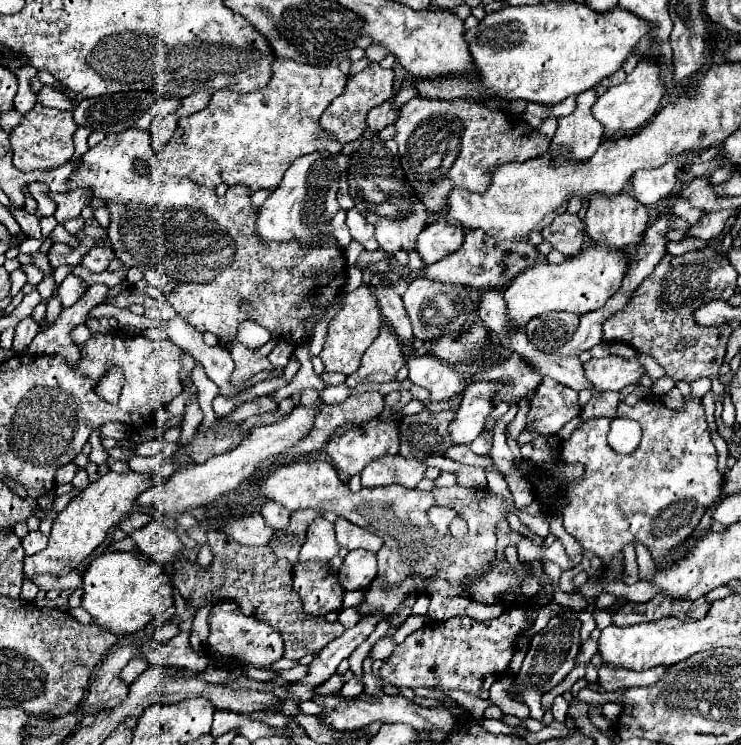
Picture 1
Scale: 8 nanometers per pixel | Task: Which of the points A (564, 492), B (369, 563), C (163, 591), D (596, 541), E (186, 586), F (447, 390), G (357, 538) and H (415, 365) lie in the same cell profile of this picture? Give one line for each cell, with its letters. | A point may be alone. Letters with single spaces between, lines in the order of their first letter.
A D
B
C
E
F H
G

